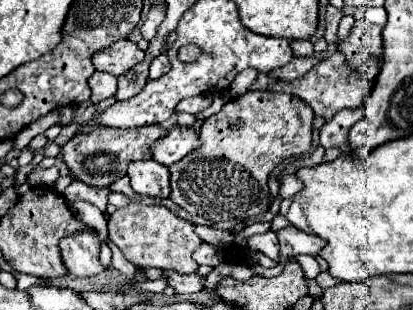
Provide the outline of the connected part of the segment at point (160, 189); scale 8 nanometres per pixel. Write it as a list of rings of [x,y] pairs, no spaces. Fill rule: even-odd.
[[[155,160],[131,162],[127,168],[127,176],[131,178],[131,188],[141,196],[167,198],[171,194],[169,168],[157,164]]]

